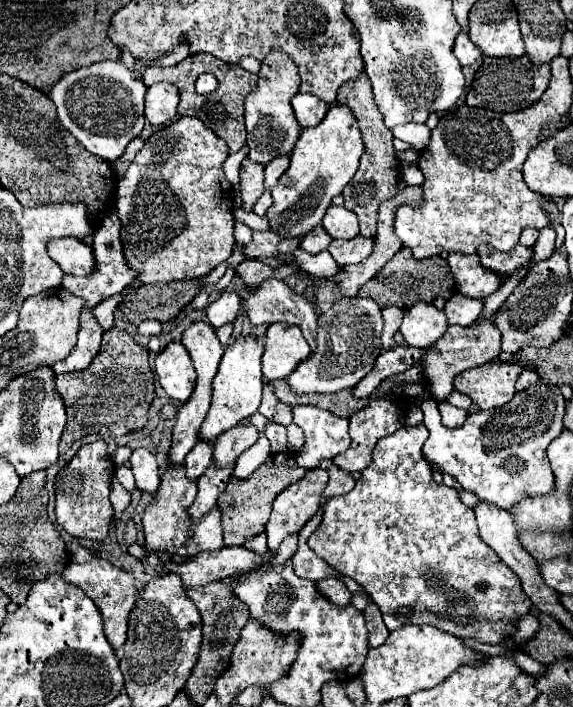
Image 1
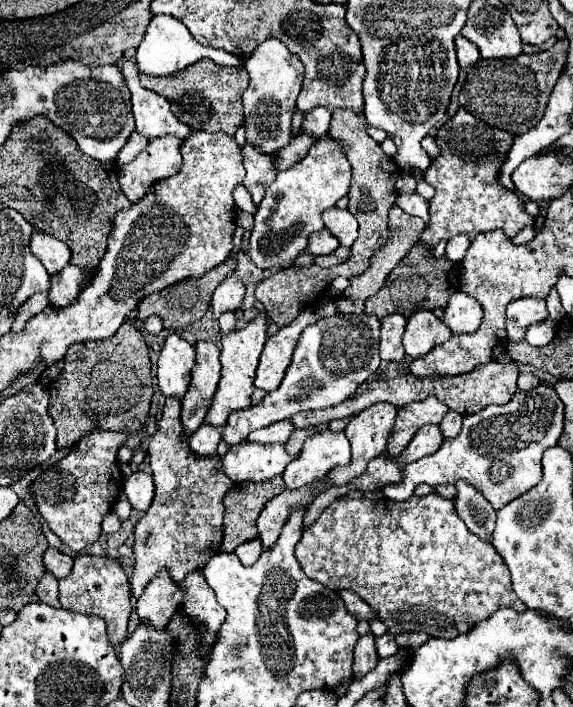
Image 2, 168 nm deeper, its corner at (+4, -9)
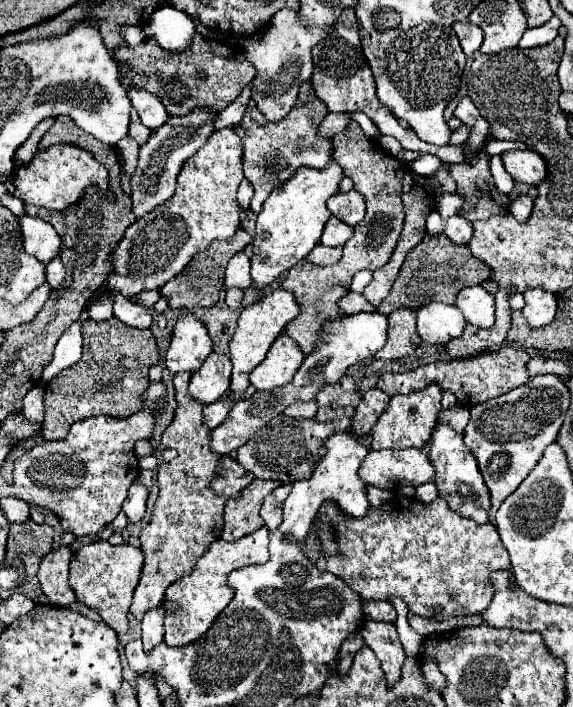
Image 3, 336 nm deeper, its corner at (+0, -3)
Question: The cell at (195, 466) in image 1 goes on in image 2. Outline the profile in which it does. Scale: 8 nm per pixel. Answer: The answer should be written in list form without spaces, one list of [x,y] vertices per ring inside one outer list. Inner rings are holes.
[[[202,425],[198,431],[194,431],[188,439],[188,445],[194,455],[198,457],[212,457],[216,455],[216,447],[220,441],[222,431],[212,425]]]

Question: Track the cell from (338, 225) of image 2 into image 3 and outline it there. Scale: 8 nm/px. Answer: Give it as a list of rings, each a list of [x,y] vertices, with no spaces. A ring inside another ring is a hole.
[[[338,191],[332,199],[328,199],[328,209],[332,211],[334,217],[346,221],[350,227],[356,227],[366,213],[364,197],[358,191],[348,191],[348,193]]]

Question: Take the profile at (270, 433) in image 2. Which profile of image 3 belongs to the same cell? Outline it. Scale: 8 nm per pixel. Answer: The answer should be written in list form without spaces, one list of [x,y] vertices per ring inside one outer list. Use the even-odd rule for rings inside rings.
[[[312,399],[312,401],[294,401],[292,405],[286,407],[284,415],[288,415],[288,417],[308,417],[308,419],[312,419],[312,417],[316,415],[316,411],[318,411],[316,399]]]

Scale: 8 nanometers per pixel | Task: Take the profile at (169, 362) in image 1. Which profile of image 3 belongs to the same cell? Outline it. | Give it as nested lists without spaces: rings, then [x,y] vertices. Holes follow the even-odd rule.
[[[194,313],[178,317],[172,333],[170,347],[166,351],[166,367],[170,373],[198,371],[206,357],[212,353],[212,339],[204,323]]]

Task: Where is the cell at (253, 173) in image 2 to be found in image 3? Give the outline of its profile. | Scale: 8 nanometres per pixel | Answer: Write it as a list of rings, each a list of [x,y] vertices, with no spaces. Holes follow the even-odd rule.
[[[308,79],[300,85],[298,101],[284,119],[268,121],[260,113],[260,109],[254,107],[246,109],[242,121],[232,127],[244,145],[244,155],[242,155],[244,177],[252,183],[256,191],[250,201],[250,209],[254,213],[260,213],[262,203],[272,193],[272,189],[288,181],[300,167],[324,169],[328,165],[328,161],[332,159],[332,139],[318,135],[320,121],[326,113],[328,113],[326,105],[316,97],[316,93],[312,93],[312,85]]]

